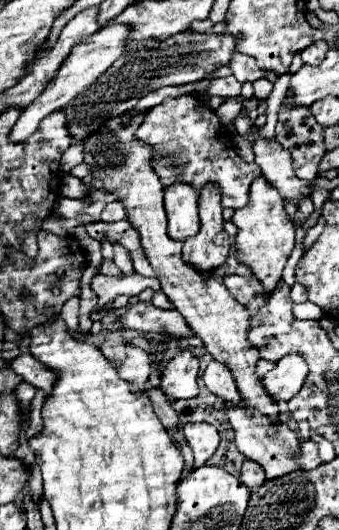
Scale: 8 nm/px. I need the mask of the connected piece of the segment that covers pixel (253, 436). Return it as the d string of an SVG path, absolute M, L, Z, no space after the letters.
M226 408L226 416L234 428L234 434L236 434L236 446L238 450L258 462L264 472L266 472L266 478L272 480L272 478L280 478L284 474L290 474L294 470L300 470L294 462L292 456L298 456L298 446L300 446L300 438L296 436L296 432L292 432L286 424L270 424L268 418L260 416L260 414L250 414L248 410L244 408Z

